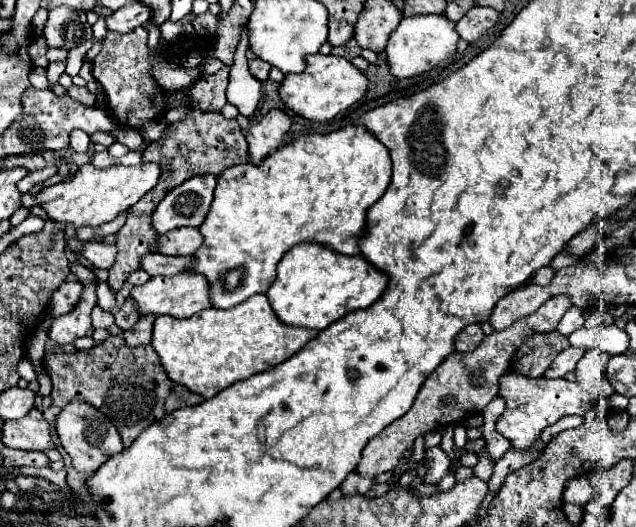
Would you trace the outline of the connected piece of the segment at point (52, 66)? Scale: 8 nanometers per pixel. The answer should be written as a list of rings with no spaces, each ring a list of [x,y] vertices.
[[[67,60],[61,62],[51,62],[47,67],[47,78],[48,78],[48,88],[53,89],[53,85],[58,84],[58,77],[60,77],[64,71],[67,64]]]

